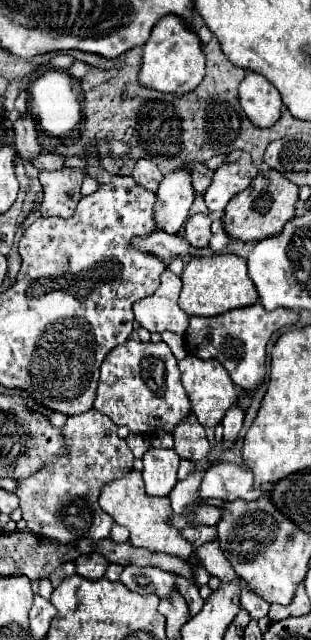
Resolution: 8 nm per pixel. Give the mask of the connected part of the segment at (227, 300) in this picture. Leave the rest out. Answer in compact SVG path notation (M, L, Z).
M213 254L191 258L181 274L183 290L179 296L179 306L189 316L219 316L227 310L245 308L259 300L257 290L247 276L247 262L237 254Z

